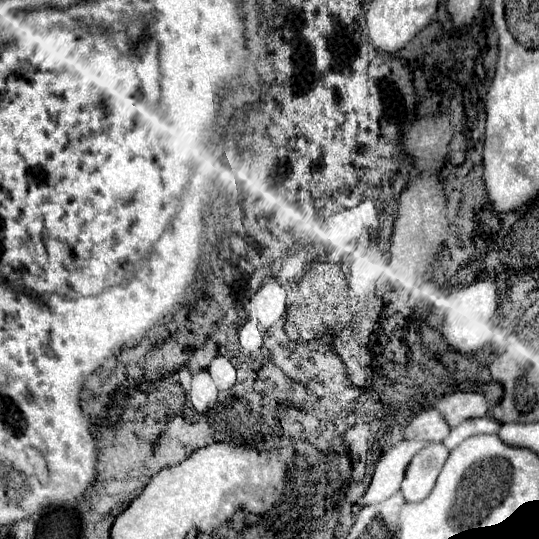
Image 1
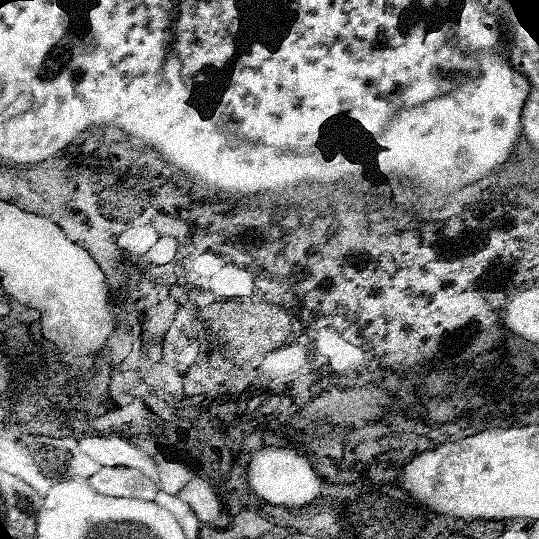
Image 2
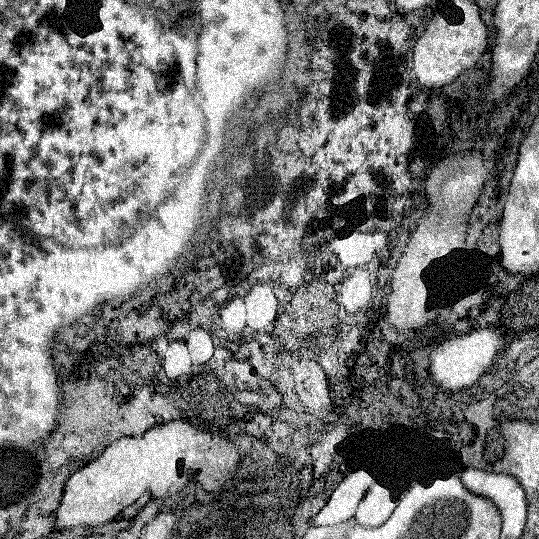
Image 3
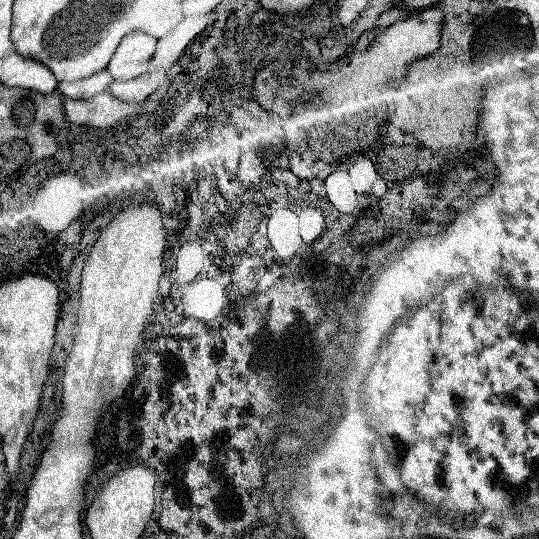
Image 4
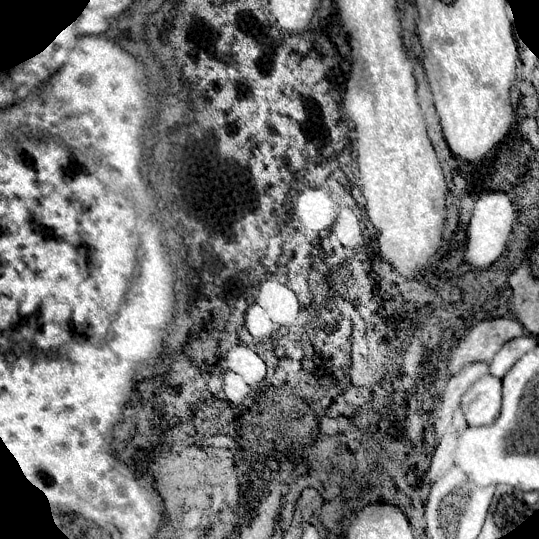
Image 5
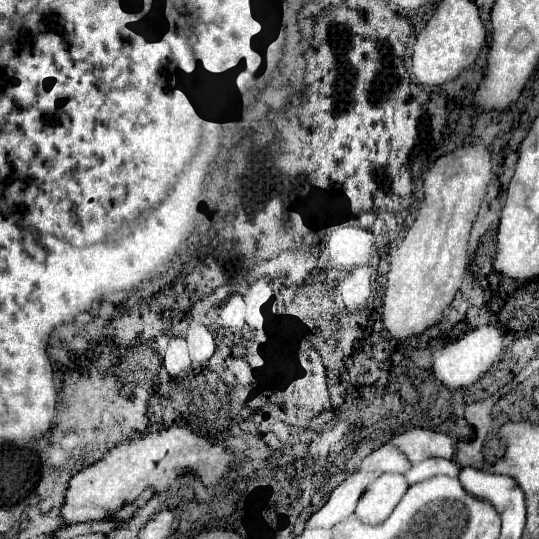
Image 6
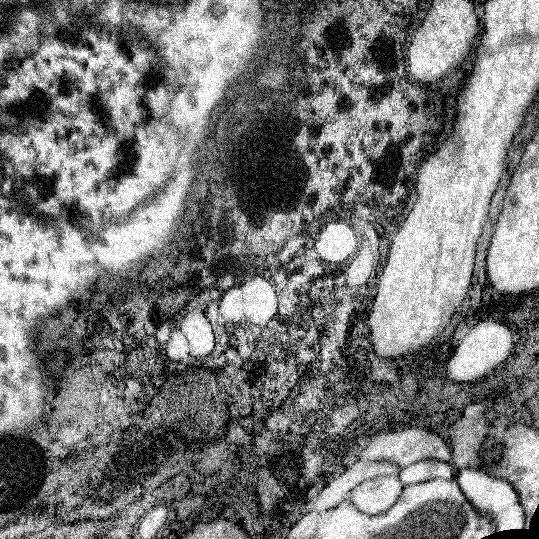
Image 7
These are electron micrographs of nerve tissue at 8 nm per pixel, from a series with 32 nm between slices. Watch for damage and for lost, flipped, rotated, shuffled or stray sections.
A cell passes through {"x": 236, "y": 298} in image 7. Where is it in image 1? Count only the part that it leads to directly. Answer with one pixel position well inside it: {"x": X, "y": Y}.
{"x": 250, "y": 335}

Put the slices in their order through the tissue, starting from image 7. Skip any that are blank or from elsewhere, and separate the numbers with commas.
7, 5, 4, 6, 3, 1, 2

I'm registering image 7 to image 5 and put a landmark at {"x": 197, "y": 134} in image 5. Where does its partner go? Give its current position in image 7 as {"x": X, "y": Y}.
{"x": 281, "y": 116}

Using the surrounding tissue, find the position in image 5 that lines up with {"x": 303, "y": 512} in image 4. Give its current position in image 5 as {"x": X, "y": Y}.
{"x": 133, "y": 64}

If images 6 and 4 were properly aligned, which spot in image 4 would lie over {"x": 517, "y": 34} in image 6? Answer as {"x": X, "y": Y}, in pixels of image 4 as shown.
{"x": 51, "y": 524}

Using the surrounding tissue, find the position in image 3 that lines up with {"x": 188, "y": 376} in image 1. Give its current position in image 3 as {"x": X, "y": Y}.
{"x": 165, "y": 347}

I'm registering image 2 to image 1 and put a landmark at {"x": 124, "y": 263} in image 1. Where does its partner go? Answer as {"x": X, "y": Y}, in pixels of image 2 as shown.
{"x": 236, "y": 120}

